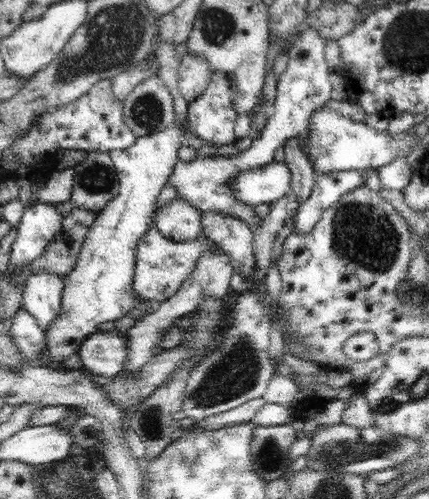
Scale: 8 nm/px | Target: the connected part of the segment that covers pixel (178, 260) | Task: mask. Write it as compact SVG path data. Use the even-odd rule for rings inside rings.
M157 227L149 228L137 245L137 261L133 279L133 292L137 297L149 300L154 304L173 297L181 285L187 281L191 271L195 269L199 257L205 251L213 251L217 245L201 234L197 239L175 242L161 234Z

